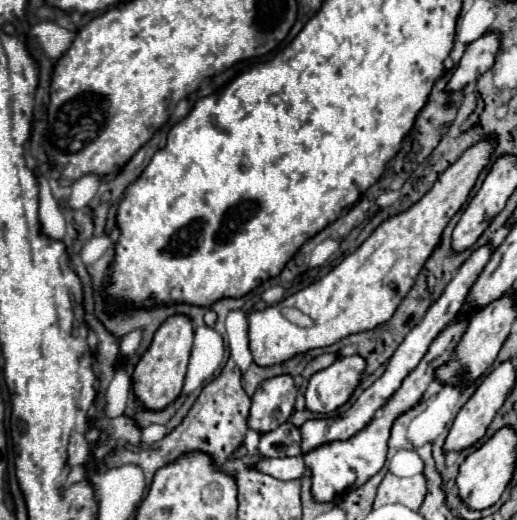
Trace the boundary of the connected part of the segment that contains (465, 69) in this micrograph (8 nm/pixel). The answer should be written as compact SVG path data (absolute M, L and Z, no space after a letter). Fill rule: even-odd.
M494 32L484 34L482 38L472 42L466 48L462 60L458 62L458 66L452 72L444 90L458 92L458 90L466 88L468 84L476 82L478 76L482 76L484 72L488 72L494 66L494 58L498 54L498 48L500 48L500 36Z

